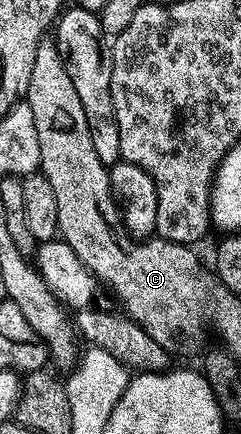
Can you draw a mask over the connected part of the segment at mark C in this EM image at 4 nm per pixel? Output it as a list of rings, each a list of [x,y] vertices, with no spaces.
[[[43,45],[37,50],[35,69],[31,71],[31,81],[27,92],[27,102],[31,109],[31,117],[35,117],[35,129],[39,132],[39,171],[47,177],[58,202],[58,225],[60,238],[76,253],[90,274],[96,276],[103,284],[106,283],[117,294],[122,303],[124,314],[134,319],[139,326],[166,353],[177,345],[177,337],[189,337],[191,331],[191,305],[203,303],[209,291],[201,295],[189,295],[189,289],[209,289],[209,279],[205,273],[209,267],[197,260],[192,246],[183,243],[172,243],[160,237],[148,240],[151,249],[147,249],[147,241],[135,241],[125,228],[123,213],[115,213],[117,207],[111,207],[111,196],[115,188],[111,178],[110,168],[99,157],[91,139],[91,129],[87,125],[87,113],[83,113],[83,101],[79,101],[79,93],[75,93],[75,85],[71,85],[71,77],[67,77],[65,61],[58,53],[56,46]]]

